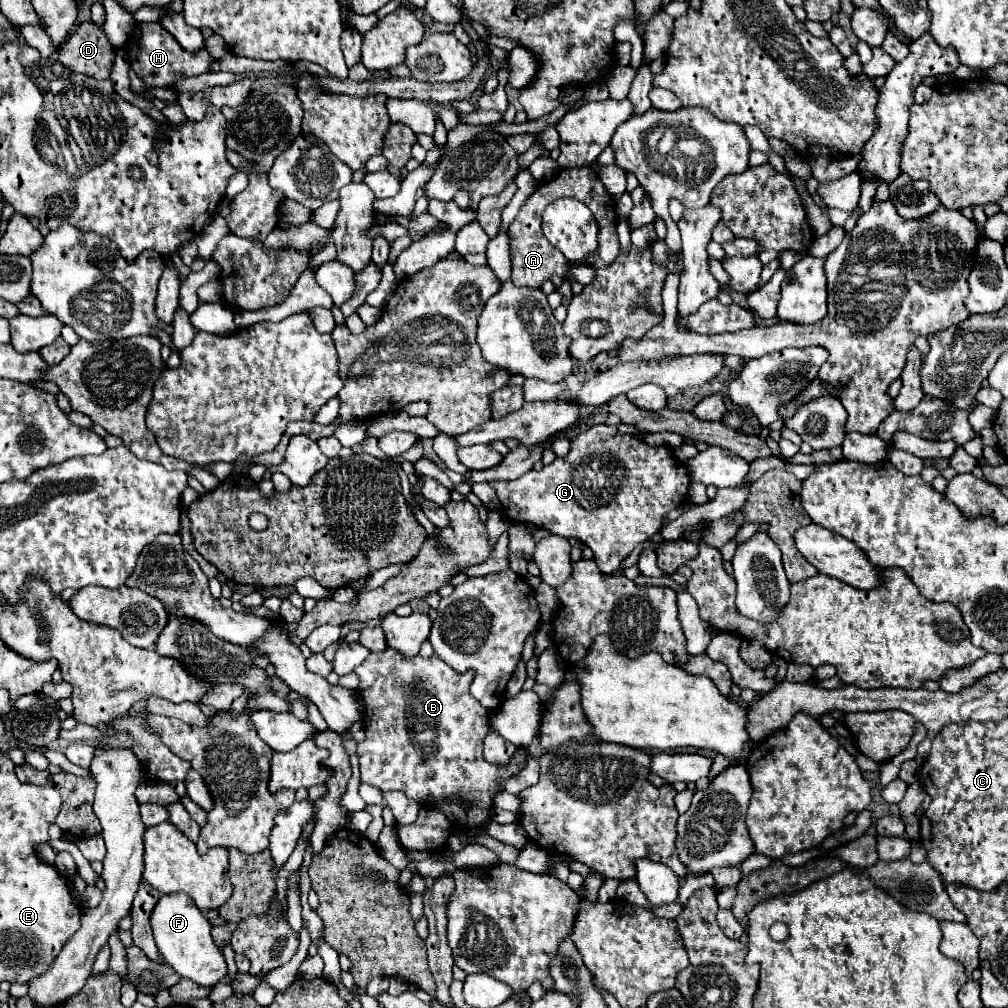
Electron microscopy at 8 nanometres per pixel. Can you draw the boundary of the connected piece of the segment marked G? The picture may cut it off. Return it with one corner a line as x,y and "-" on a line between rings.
593,425
571,439
571,451
565,457
557,457
541,471
529,471
515,481
489,483
501,503
503,515
513,523
543,527
555,535
583,541
595,553
595,563
603,573
615,573
621,561
651,535
659,533
663,517
687,501
689,479
687,467
681,465
673,449
649,447
633,435
619,435
617,427

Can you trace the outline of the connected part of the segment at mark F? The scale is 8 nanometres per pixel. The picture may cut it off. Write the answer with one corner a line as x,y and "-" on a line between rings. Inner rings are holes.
183,893
161,895
151,913
151,927
153,927
153,939
157,943
163,961
171,965
181,977
191,979
203,987
213,987
227,975
223,953
215,949
215,943
211,939
211,925
203,917
203,913
195,907
189,895

